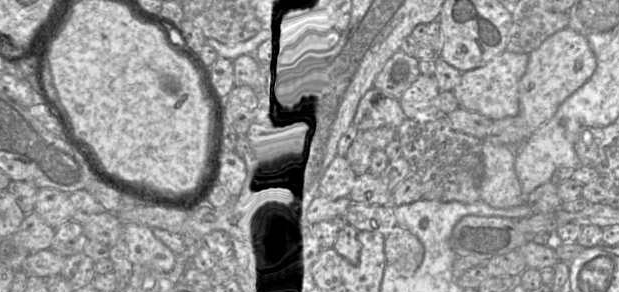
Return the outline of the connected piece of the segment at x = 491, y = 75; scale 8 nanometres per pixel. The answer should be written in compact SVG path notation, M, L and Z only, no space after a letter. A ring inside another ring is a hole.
M505 51L484 66L462 72L460 83L452 91L459 106L492 121L519 115L519 83L526 72L528 60L527 54Z

